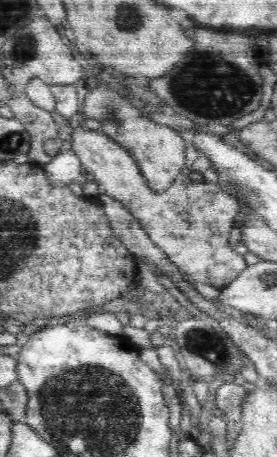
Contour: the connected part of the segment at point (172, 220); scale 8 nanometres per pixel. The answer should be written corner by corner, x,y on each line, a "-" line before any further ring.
78,119
74,121
71,144
73,145
72,151
80,159
81,166
86,169
86,172
94,175
94,180
100,185
101,191
120,201
124,208
138,219
138,224
142,230
168,256
168,259
178,268
186,282
208,284
222,291
222,289
228,288
237,279
236,277
246,269
247,263
244,258
227,244
232,227
235,227
234,215
240,211
242,205
236,201
236,197
224,193
221,184
214,185
180,174
166,191
157,193
146,182
141,167
130,156
128,150
123,149
118,142
108,136
103,136
102,133
79,127

